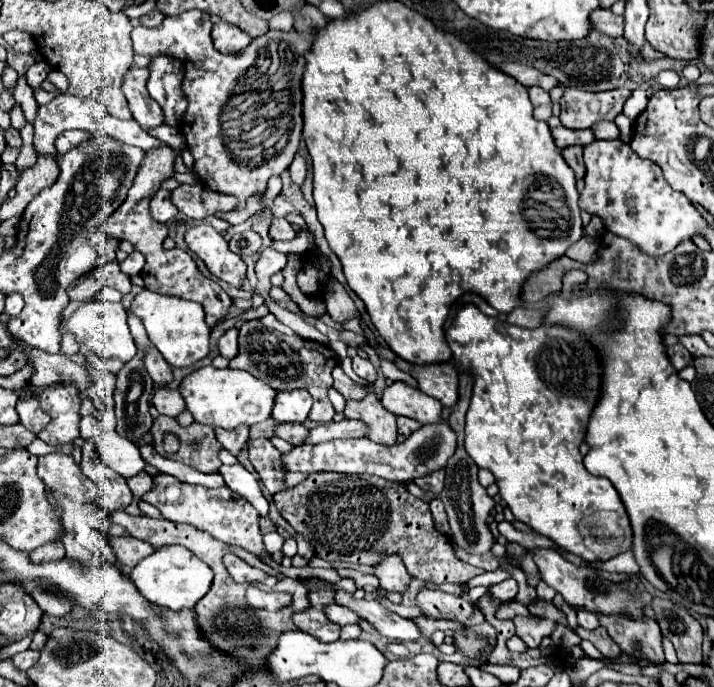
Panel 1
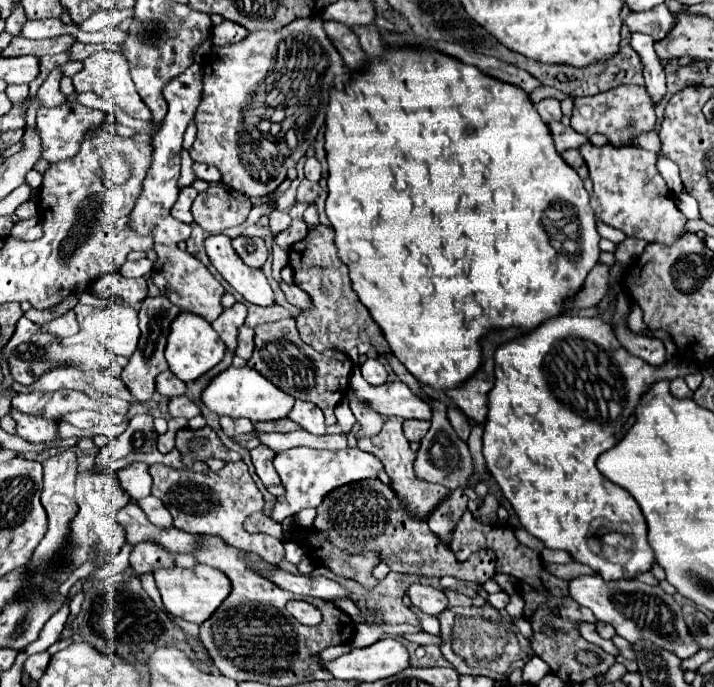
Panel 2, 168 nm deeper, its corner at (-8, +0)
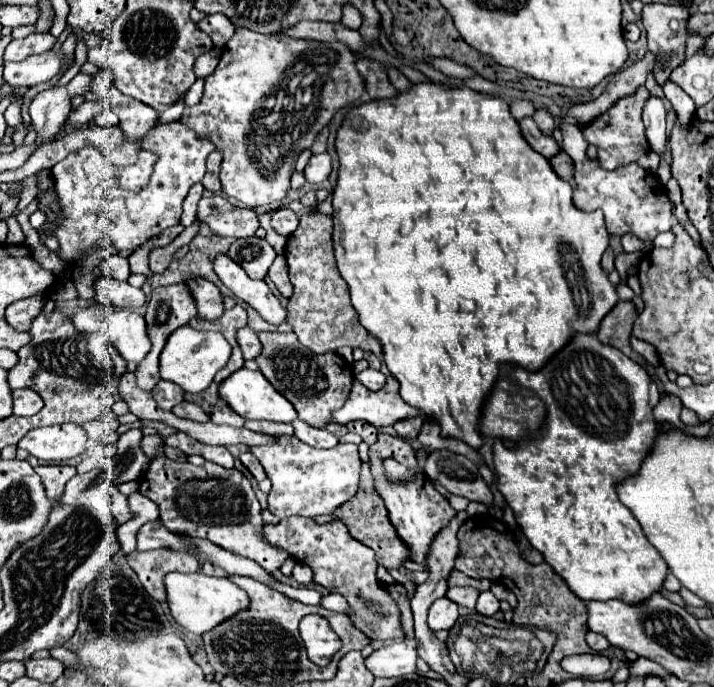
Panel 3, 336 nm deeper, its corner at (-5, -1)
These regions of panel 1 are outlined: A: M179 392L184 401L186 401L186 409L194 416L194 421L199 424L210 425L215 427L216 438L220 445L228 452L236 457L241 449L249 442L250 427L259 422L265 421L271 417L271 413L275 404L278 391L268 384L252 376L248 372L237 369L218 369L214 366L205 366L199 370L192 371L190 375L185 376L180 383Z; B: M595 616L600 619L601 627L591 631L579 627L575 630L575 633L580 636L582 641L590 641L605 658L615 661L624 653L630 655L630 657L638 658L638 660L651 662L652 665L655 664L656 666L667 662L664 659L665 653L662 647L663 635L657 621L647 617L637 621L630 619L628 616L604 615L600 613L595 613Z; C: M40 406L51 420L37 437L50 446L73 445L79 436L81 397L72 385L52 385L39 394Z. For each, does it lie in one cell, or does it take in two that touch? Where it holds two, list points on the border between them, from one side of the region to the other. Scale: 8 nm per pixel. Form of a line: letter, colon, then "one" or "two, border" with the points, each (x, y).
A: two, border (250, 426), (248, 424), (239, 424), (231, 429), (215, 427)
B: two, border (601, 627), (605, 629), (622, 653)
C: one

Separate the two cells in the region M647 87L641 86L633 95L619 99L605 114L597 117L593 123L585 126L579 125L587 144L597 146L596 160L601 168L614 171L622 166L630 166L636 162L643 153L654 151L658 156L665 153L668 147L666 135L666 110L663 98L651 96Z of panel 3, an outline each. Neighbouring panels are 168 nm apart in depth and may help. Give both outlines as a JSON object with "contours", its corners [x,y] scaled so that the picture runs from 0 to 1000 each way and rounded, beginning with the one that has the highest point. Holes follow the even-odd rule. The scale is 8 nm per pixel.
{"contours":[[[[898,125],[887,138],[880,138],[874,144],[867,144],[859,156],[847,166],[836,170],[831,179],[819,183],[811,182],[822,210],[836,213],[838,226],[835,233],[842,245],[850,249],[860,249],[871,242],[882,242],[891,236],[901,223],[910,220],[906,207],[903,183],[899,175],[903,150],[909,146],[910,134],[906,127]]],[[[920,140],[909,141],[903,150],[899,175],[903,183],[906,207],[909,207],[910,218],[916,220],[922,227],[931,223],[936,214],[936,198],[933,197],[933,160],[929,143]]]]}

